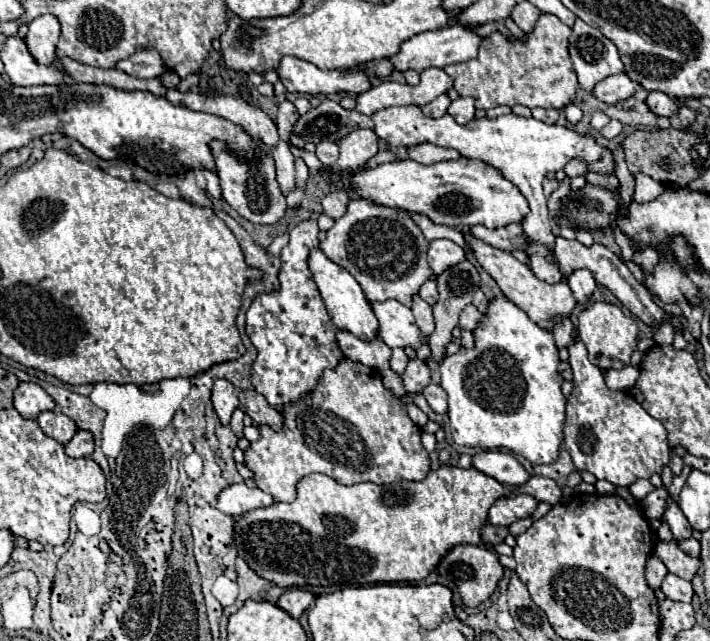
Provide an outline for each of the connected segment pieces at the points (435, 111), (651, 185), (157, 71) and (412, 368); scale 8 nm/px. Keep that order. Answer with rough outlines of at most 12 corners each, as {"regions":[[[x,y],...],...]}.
{"regions":[[[448,94],[422,106],[424,116],[440,118],[450,106]],[[636,172],[636,202],[650,202],[664,190],[660,182]],[[136,50],[116,64],[134,78],[166,72],[156,50]],[[410,358],[402,380],[408,392],[430,384],[426,360]]]}

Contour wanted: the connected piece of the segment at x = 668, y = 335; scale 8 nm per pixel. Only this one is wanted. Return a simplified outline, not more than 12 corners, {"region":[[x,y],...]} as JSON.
{"region":[[663,323],[653,339],[659,346],[671,345],[677,333]]}

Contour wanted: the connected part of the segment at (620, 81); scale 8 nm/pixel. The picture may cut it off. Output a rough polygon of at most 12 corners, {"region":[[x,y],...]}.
{"region":[[614,74],[598,82],[592,96],[606,104],[636,94],[640,86]]}

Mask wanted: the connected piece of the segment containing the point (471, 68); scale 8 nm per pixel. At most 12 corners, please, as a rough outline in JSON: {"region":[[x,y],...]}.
{"region":[[542,14],[526,44],[490,34],[450,64],[460,96],[564,108],[578,80],[572,28]]}

